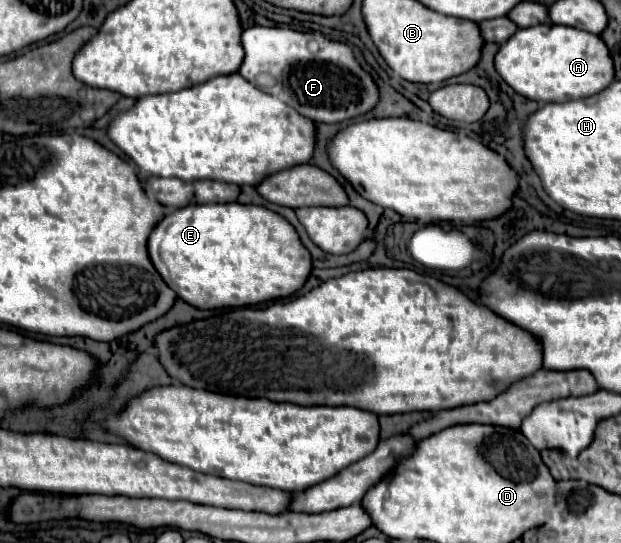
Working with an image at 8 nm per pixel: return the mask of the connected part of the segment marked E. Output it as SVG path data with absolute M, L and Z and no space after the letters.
M190 203L164 215L150 231L148 255L176 295L198 309L246 307L288 297L304 285L312 269L310 253L284 217L242 203Z

